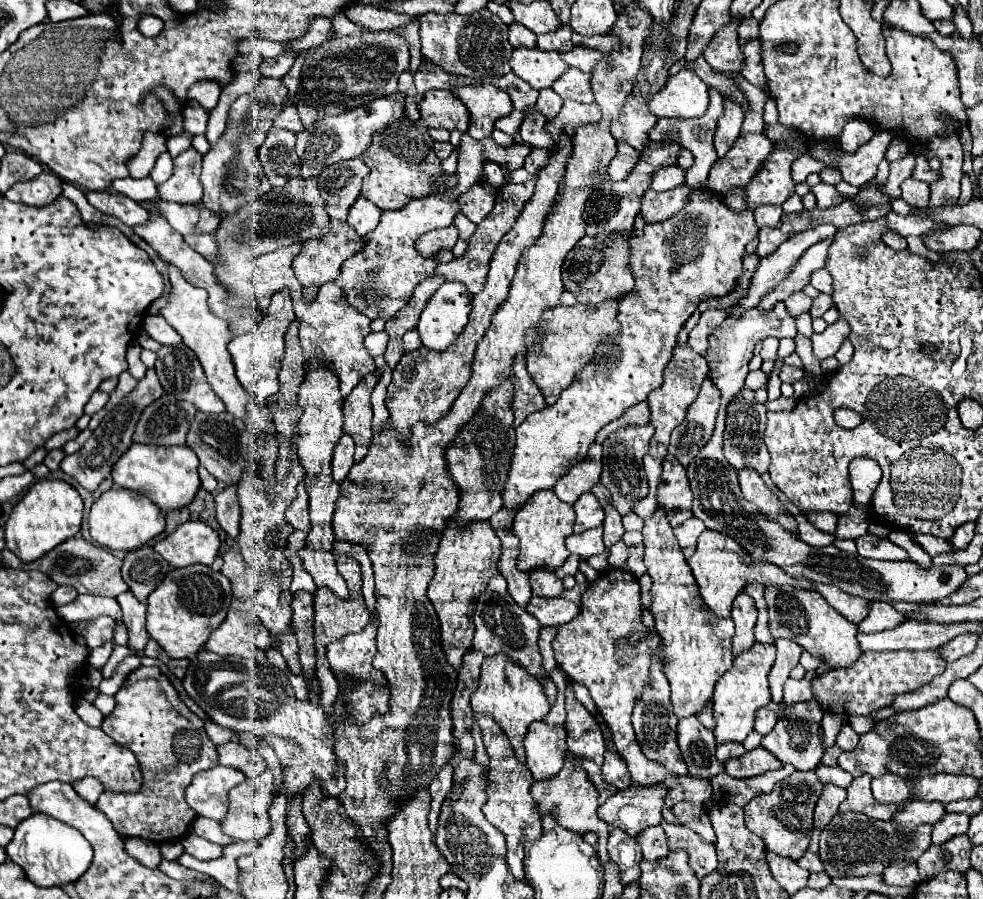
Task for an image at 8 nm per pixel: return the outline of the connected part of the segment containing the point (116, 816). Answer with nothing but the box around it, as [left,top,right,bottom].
[95,666,219,844]

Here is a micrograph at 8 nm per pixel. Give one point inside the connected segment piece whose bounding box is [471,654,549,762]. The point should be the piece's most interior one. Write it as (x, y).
(508, 692)

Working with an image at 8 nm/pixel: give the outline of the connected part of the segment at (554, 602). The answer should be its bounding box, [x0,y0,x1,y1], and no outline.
[527,596,579,626]

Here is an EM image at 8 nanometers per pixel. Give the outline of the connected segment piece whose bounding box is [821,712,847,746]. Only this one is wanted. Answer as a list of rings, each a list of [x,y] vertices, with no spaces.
[[[825,712],[823,720],[821,720],[821,726],[823,726],[823,732],[825,732],[825,746],[833,746],[835,744],[835,736],[839,732],[839,726],[845,724],[847,720],[843,716],[837,716],[833,712]]]

